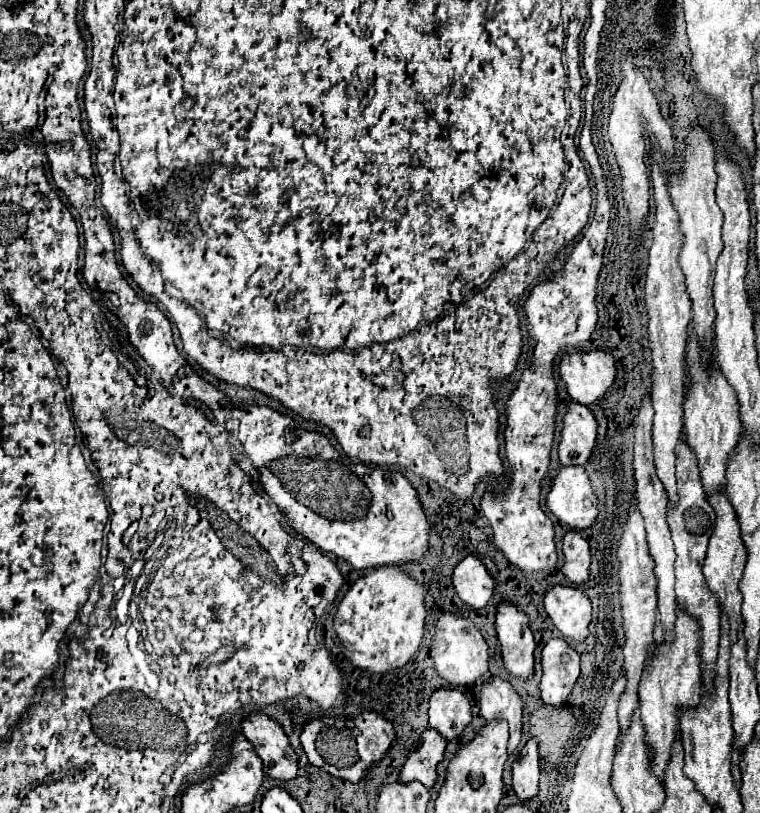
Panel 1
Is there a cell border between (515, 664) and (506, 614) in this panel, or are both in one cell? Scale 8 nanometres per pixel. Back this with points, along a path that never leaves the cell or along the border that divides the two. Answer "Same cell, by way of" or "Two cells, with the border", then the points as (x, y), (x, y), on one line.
Same cell, by way of (511, 640)

